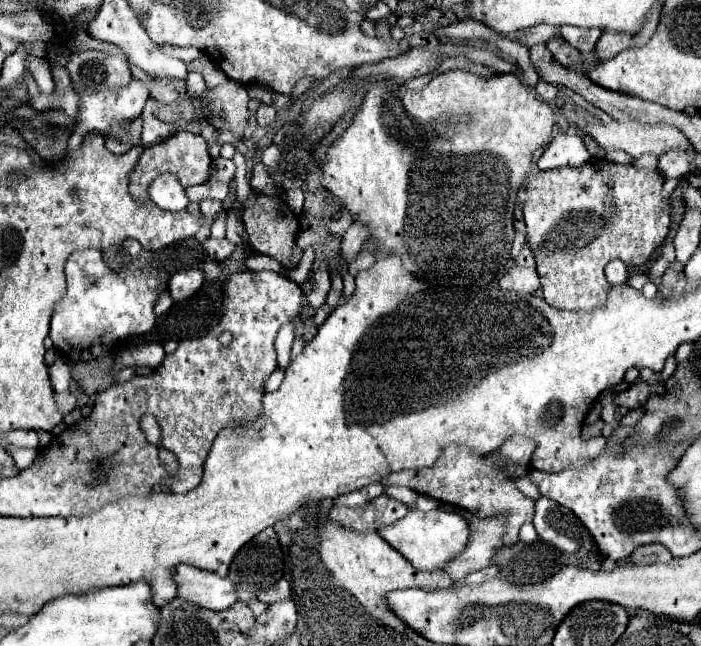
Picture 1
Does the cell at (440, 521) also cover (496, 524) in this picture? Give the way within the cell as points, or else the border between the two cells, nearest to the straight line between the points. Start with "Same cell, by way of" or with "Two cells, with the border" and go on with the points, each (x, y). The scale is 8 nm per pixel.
Two cells, with the border (442, 570), (445, 565), (448, 565), (449, 563), (451, 563), (452, 560), (455, 560), (456, 556), (459, 556), (466, 549), (471, 534), (469, 521)

